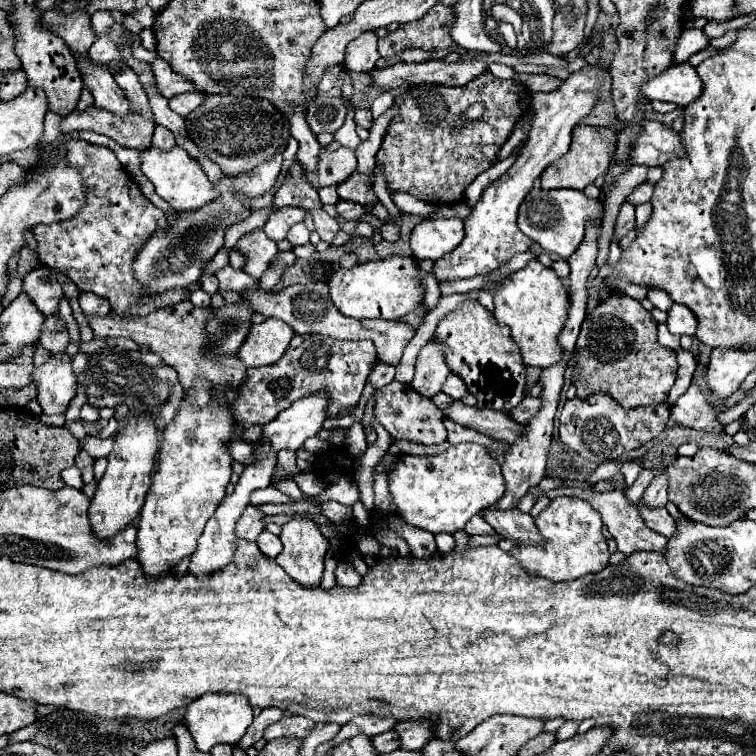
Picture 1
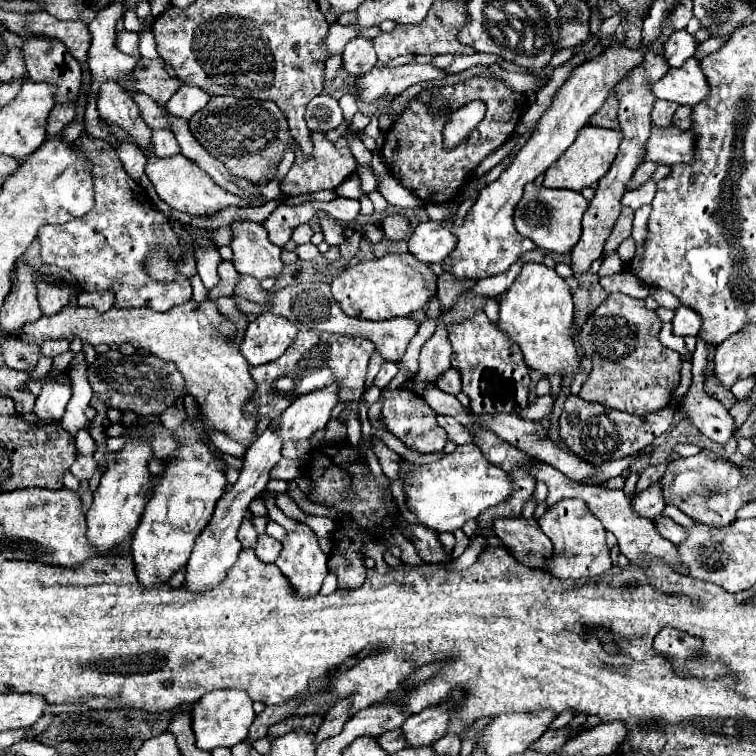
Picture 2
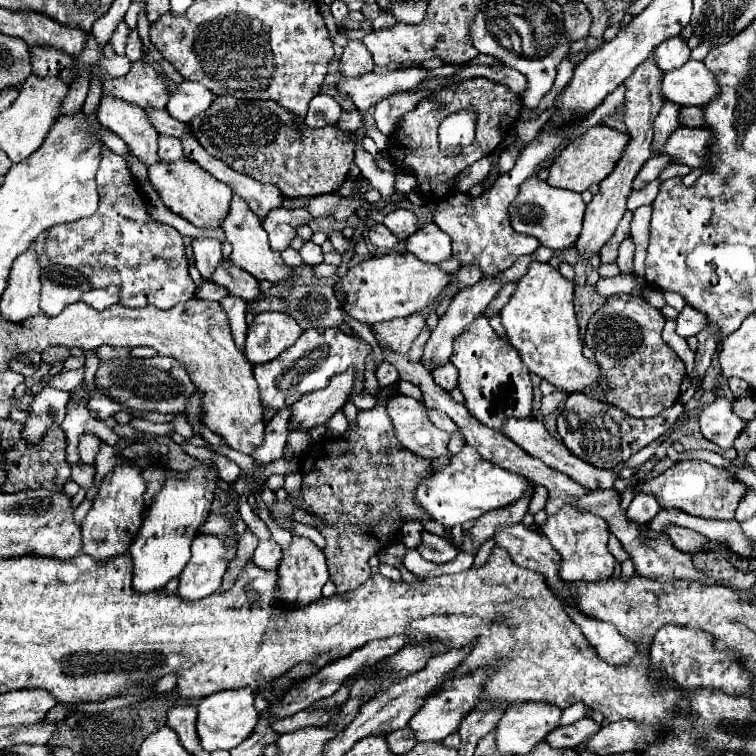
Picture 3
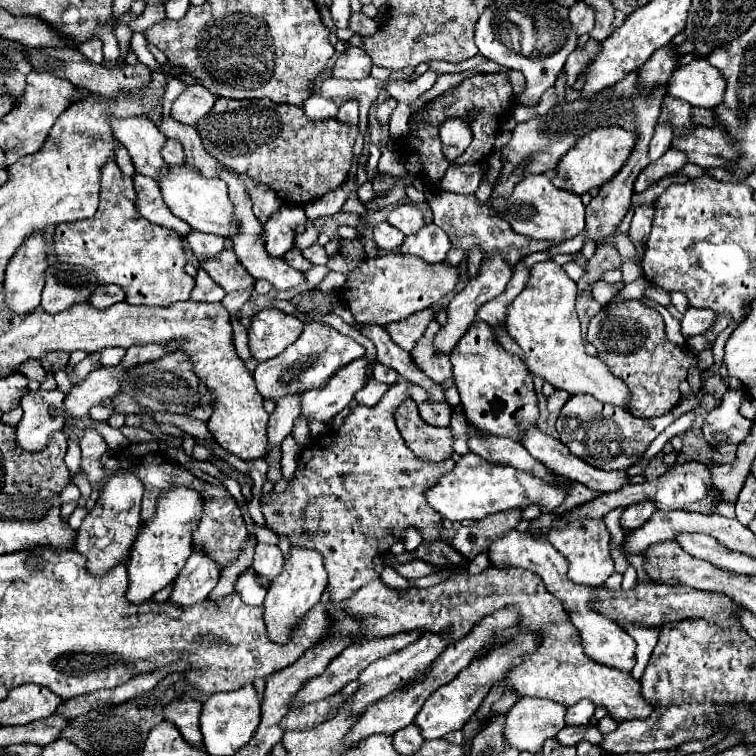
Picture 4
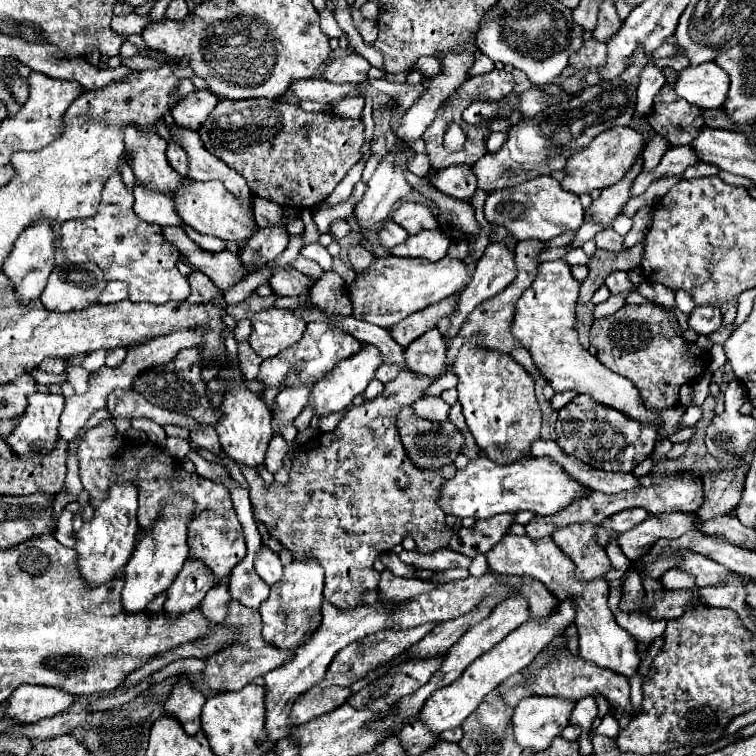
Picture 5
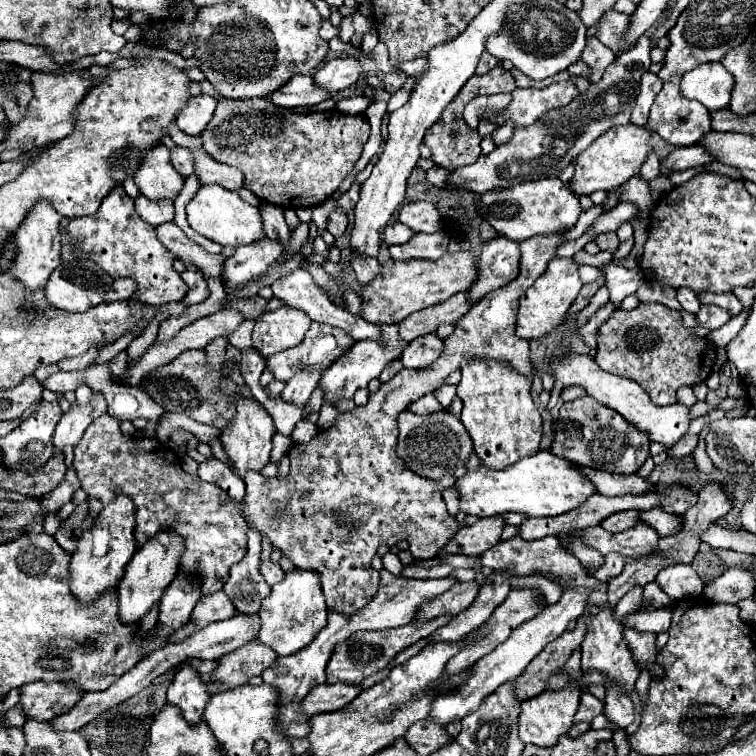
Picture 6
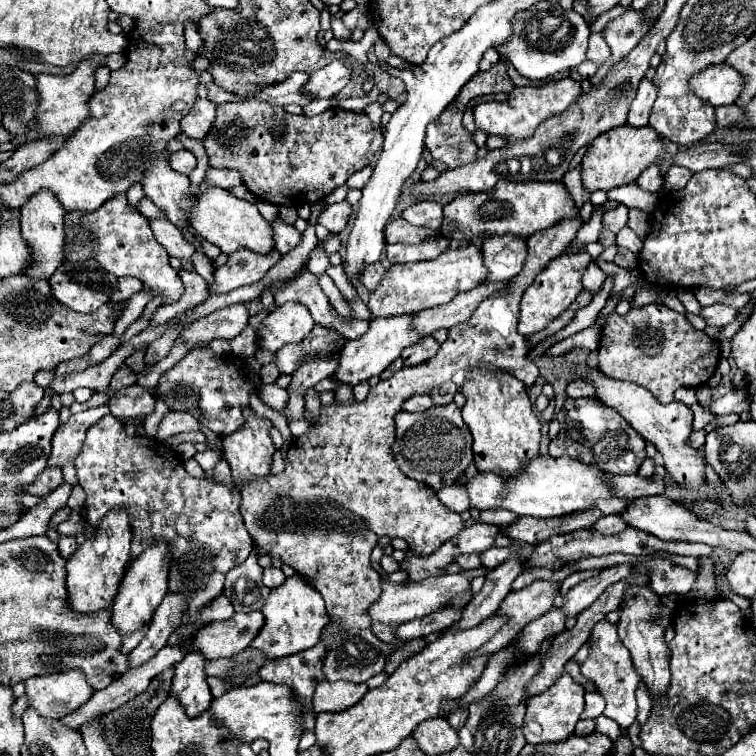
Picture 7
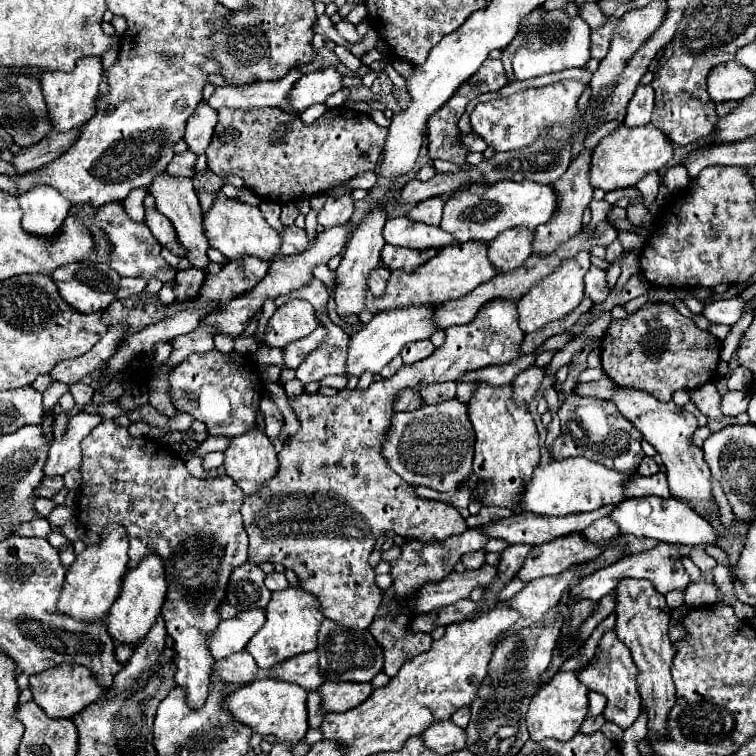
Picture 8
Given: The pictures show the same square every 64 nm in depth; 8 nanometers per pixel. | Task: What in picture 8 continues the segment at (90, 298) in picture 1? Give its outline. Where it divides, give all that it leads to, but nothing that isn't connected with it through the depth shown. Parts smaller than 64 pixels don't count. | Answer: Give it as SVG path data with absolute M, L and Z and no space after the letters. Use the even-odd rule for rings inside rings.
M122 278L120 280L120 288L116 292L118 300L126 300L130 296L142 294L142 290L146 288L146 280L144 278Z

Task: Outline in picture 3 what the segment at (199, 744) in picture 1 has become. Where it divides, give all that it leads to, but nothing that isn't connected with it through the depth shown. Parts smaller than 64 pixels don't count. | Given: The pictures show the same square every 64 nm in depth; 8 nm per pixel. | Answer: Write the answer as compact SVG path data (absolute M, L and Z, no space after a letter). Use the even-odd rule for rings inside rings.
M250 688L224 690L218 694L210 694L208 698L202 698L198 704L196 730L198 730L200 744L206 752L236 748L242 740L246 740L252 734L256 722L258 722L258 712L254 708L254 692Z

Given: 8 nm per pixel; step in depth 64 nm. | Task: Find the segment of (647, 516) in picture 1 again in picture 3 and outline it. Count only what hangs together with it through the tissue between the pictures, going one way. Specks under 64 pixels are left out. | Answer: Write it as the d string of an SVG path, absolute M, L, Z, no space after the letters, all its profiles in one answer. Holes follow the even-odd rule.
M668 526L668 538L674 542L674 546L682 552L698 552L702 550L702 540L704 536L702 534L696 534L692 530L684 530L680 526Z

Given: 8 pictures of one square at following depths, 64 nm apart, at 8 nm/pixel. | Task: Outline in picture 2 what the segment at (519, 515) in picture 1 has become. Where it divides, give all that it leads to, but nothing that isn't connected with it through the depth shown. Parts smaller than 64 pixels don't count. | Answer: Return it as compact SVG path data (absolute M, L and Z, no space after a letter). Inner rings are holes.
M496 518L494 532L514 558L530 568L540 568L544 558L552 552L552 542L546 538L534 518Z

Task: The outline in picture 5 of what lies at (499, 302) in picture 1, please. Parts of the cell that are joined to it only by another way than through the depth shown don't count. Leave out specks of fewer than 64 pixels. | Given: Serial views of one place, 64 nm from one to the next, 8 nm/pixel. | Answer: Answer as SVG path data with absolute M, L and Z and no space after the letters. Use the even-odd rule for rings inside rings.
M564 260L554 262L542 262L538 276L534 278L532 286L524 290L524 294L516 302L516 312L512 320L512 336L530 352L536 370L550 382L554 392L564 390L576 390L578 394L588 394L596 402L616 408L630 418L636 418L638 422L658 422L660 424L660 436L674 434L678 430L678 422L684 414L682 406L662 410L662 412L650 412L642 406L640 394L636 386L622 378L620 374L614 374L608 370L602 362L598 362L596 356L592 356L580 342L578 342L578 330L576 330L576 300L578 300L578 288L580 282L572 278L570 264Z

